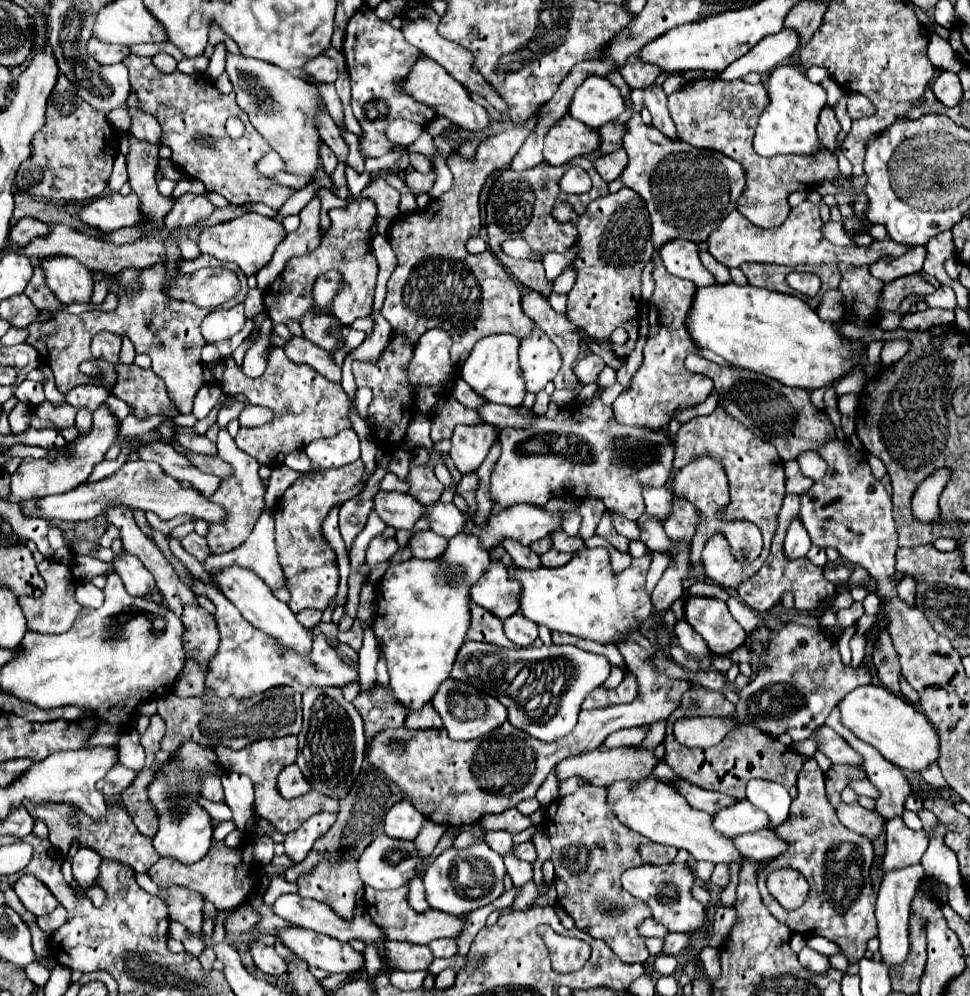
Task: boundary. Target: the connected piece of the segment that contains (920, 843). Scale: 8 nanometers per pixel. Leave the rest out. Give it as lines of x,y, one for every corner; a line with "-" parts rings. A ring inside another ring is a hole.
892,818
886,824
886,856
884,872
894,868
906,868
906,864
918,864
928,848
928,836
924,830
910,830
902,818

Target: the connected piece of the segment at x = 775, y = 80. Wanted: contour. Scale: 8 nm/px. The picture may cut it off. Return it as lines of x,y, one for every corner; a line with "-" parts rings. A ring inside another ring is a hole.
776,66
776,70
772,70
768,78
768,96
770,104
768,108
764,108
754,136
756,152
766,158
780,154
816,156
820,152
816,124
818,124
818,114
826,104
824,88
820,84
812,84
794,66

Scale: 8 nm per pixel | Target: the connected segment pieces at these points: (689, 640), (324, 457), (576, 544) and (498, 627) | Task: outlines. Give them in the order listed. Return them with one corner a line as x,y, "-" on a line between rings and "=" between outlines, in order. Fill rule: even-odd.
684,618
676,622
674,634
676,634
678,644
680,644
688,654
696,654
696,656
702,658
702,656
708,652
704,640
700,640
700,636
696,636
696,632
692,632
690,624
688,624
=
350,428
332,438
314,440
304,451
312,462
312,472
322,472
328,468
340,468
356,462
360,458
360,440
=
558,530
552,534
552,540
554,540
554,548
560,550
560,552
580,552
584,548
584,540
580,538
580,534
576,536
568,536
564,530
=
470,604
470,628
466,635
467,641
486,642
496,644
496,646
504,646
504,648
516,648
512,644
508,644
504,630
502,630
502,622
490,614
488,610
484,610
478,604

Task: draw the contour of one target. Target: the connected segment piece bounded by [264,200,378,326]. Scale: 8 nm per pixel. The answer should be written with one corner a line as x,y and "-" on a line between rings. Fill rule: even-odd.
354,200
344,208
330,210
328,216
330,228
322,234
320,246
310,254
290,258
284,272
264,290
264,308
274,324
288,324
290,320
300,322
300,318
308,312
330,314
344,326
350,326
356,318
370,316
378,276
376,256
370,256
370,228
376,220
376,206
372,204
372,200
-
328,270
338,270
342,274
342,288
328,308
320,308
314,304
312,288
316,278

